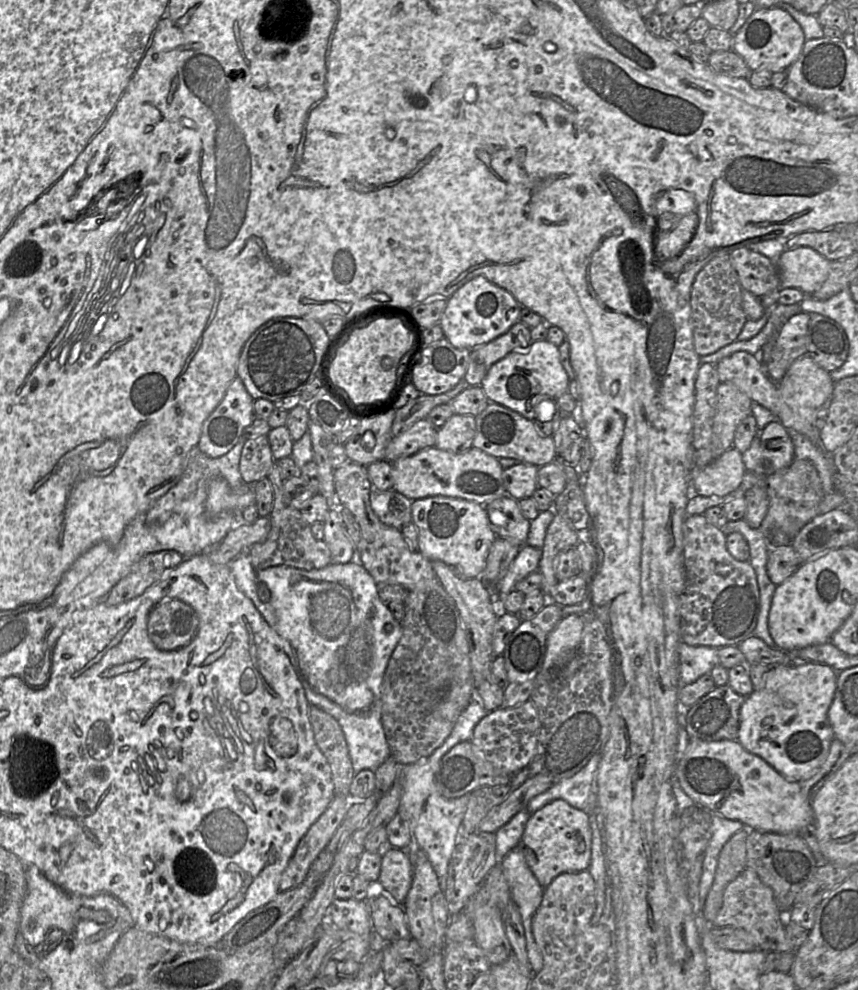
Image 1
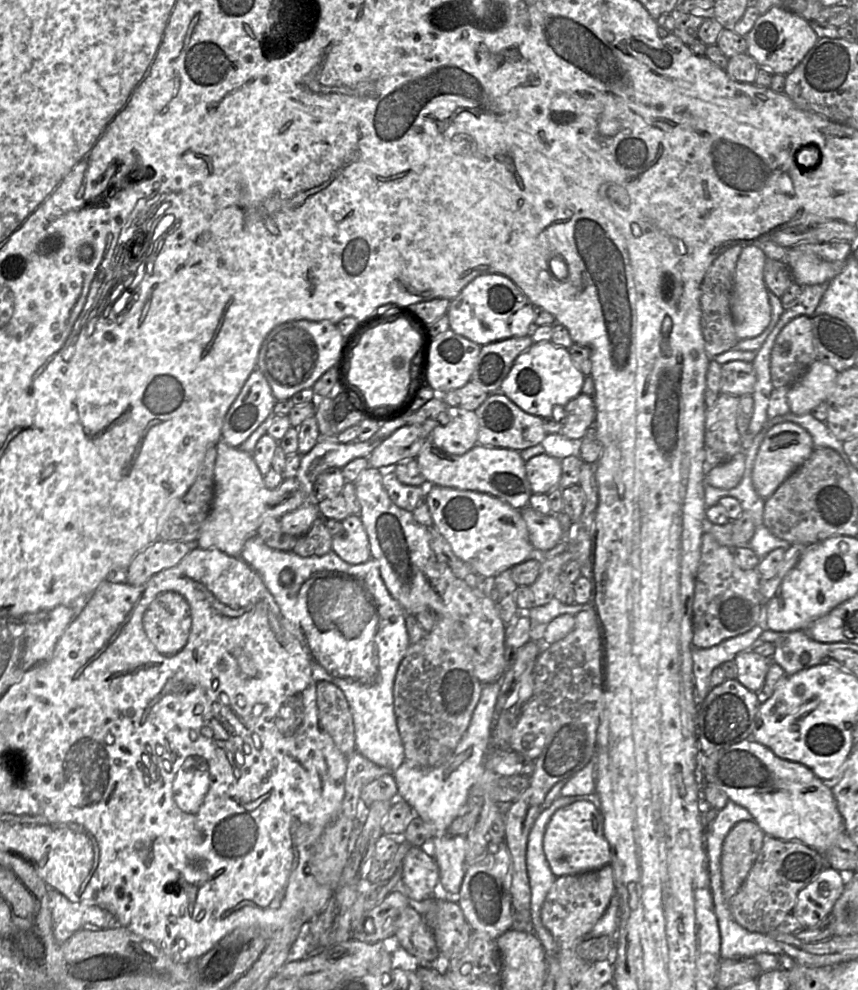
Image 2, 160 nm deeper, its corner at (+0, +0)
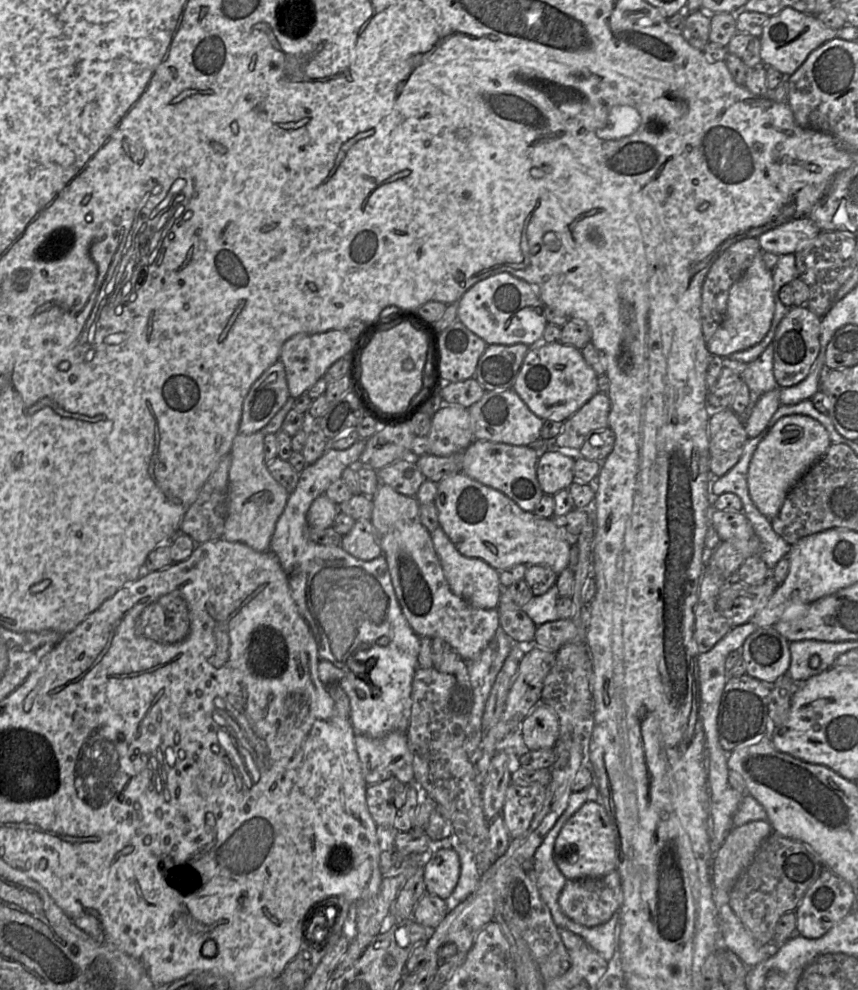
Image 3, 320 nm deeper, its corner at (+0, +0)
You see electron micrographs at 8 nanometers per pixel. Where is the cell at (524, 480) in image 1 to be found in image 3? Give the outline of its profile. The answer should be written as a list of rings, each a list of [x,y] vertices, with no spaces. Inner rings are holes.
[[[543,450],[536,466],[537,479],[545,494],[554,495],[568,489],[575,481],[573,457],[557,451]]]

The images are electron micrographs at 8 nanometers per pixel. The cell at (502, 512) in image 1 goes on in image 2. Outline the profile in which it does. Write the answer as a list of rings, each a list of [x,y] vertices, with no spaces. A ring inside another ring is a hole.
[[[527,506],[521,509],[529,532],[529,541],[537,552],[552,549],[564,538],[564,530],[553,513],[540,514]]]

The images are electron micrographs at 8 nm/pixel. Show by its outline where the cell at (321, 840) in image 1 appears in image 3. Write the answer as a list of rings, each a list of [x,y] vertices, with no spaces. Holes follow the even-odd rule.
[[[393,732],[380,738],[355,734],[354,747],[366,786],[390,778],[415,786],[413,755],[406,733]]]

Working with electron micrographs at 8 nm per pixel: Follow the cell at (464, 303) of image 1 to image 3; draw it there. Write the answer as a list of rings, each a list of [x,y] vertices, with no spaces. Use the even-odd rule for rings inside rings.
[[[499,272],[476,282],[461,296],[457,302],[457,320],[488,345],[523,343],[530,347],[542,342],[548,323],[543,307],[537,291],[529,283],[508,272]]]

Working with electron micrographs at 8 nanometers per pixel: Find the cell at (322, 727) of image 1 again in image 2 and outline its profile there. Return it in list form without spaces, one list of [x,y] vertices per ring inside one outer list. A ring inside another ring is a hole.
[[[319,681],[316,703],[320,727],[343,755],[350,756],[355,751],[354,724],[343,692],[330,682]]]

